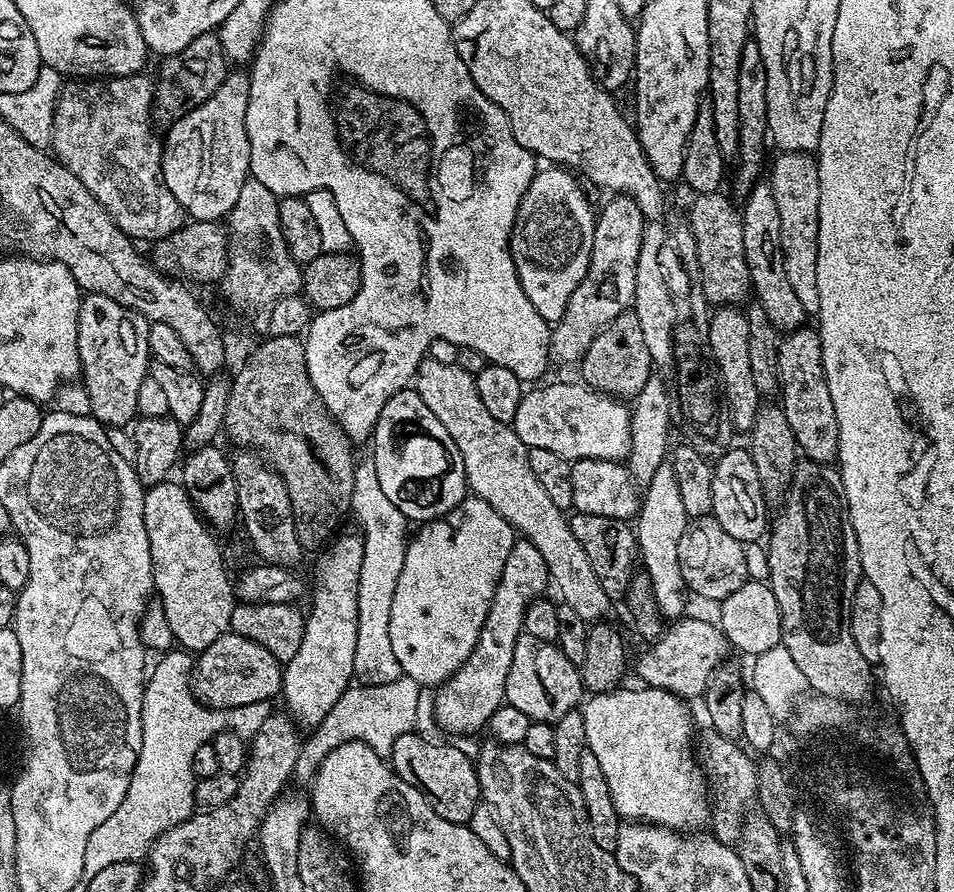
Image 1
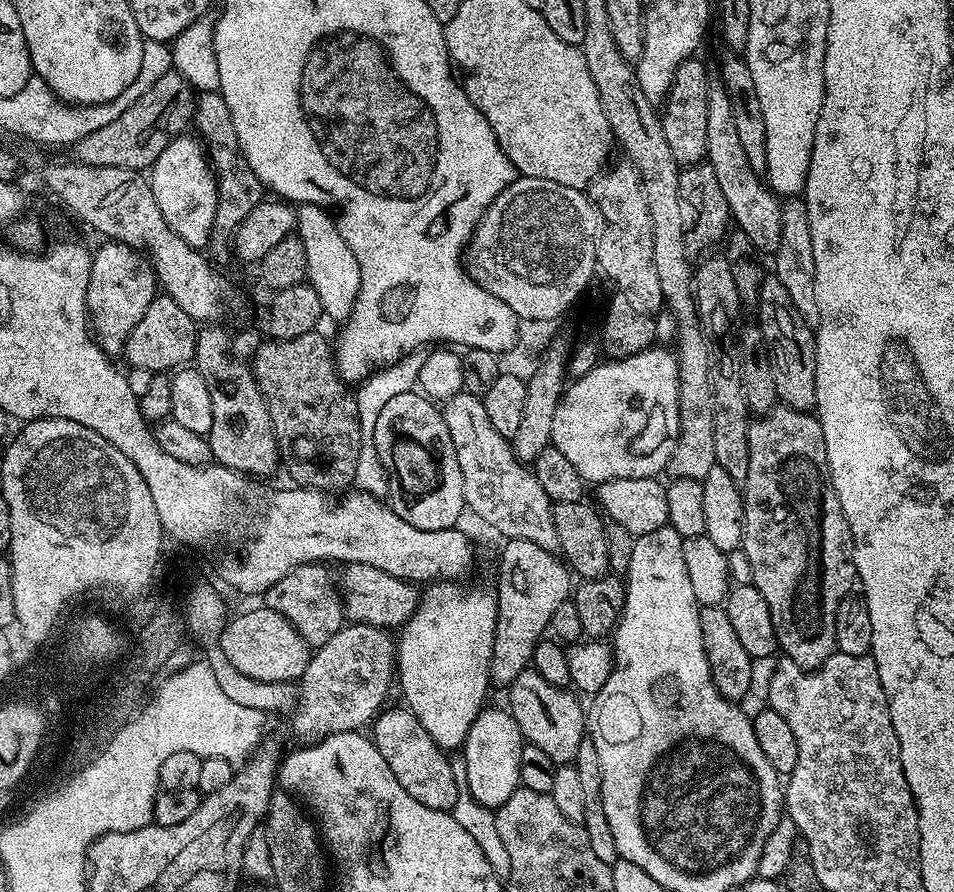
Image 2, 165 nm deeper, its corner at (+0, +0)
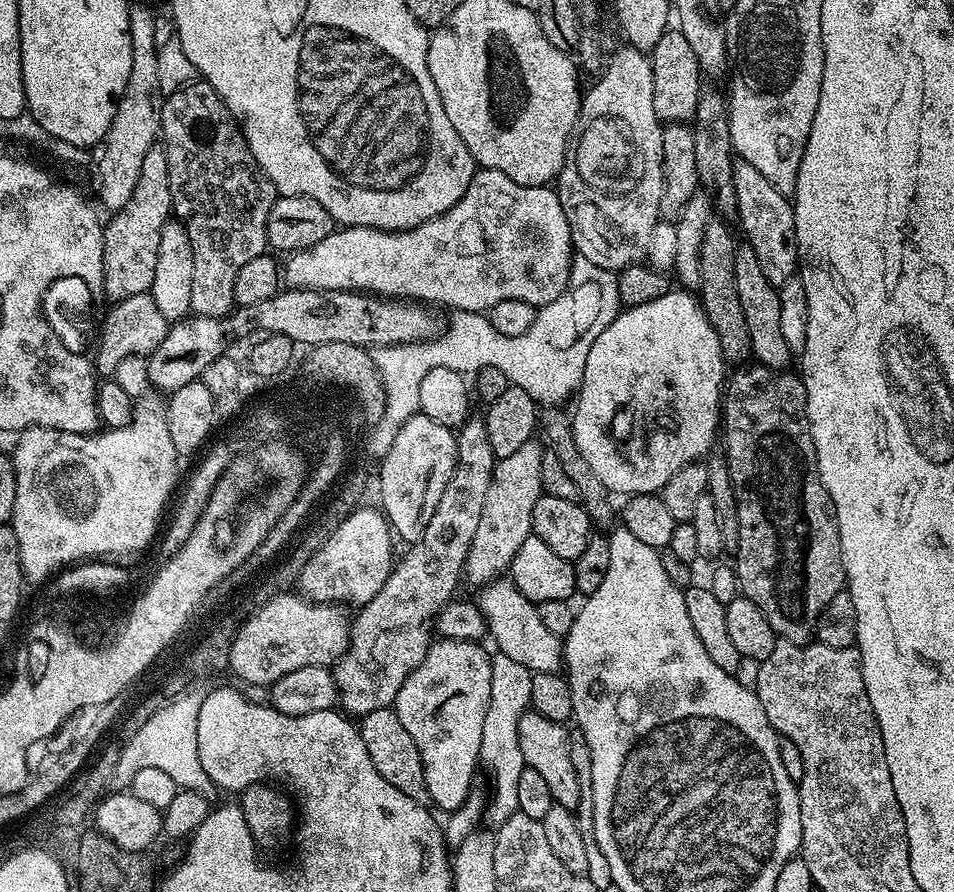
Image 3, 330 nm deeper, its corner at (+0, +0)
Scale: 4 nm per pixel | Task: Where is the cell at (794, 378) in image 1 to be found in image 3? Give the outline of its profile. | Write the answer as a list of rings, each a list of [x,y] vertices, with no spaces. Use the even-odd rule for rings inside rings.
[[[746,242],[736,245],[734,274],[738,282],[738,299],[742,302],[742,315],[746,317],[746,330],[750,330],[753,357],[765,368],[787,369],[791,360],[793,363],[794,353],[790,346],[786,346],[786,338],[782,338],[780,293],[777,285],[770,283],[766,274],[762,274],[762,266]]]

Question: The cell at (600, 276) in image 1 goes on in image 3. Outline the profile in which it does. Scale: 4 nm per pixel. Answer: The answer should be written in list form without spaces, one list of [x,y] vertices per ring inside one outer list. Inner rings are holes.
[[[533,438],[514,450],[514,454],[497,459],[490,490],[486,490],[486,503],[482,505],[482,518],[478,522],[478,531],[474,533],[474,542],[470,542],[468,557],[464,560],[462,573],[465,581],[483,586],[492,580],[499,580],[511,569],[514,554],[526,538],[532,535],[534,502],[544,492],[542,486],[542,458],[546,448],[539,439]]]

